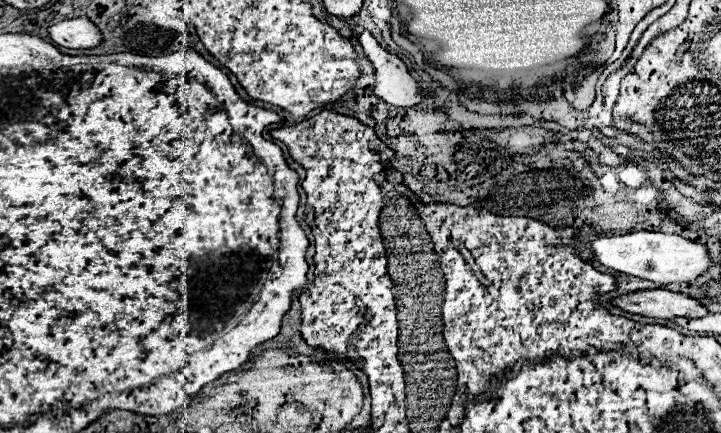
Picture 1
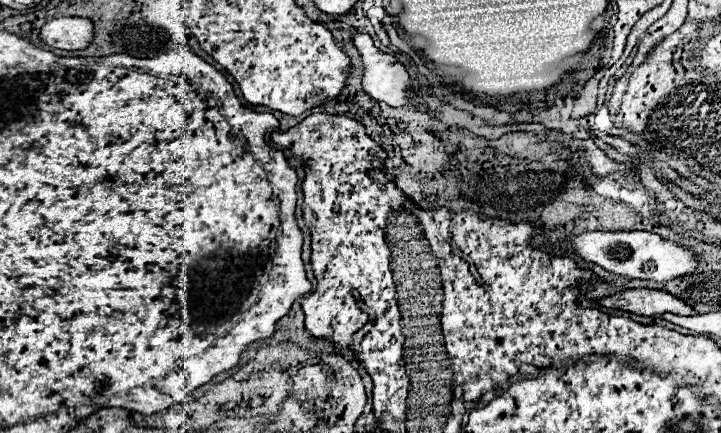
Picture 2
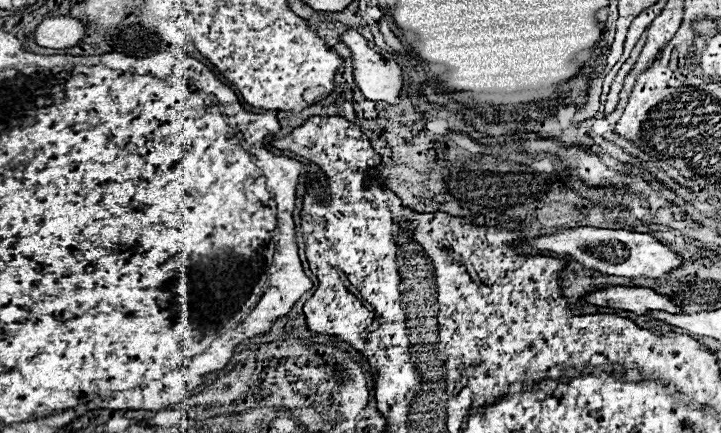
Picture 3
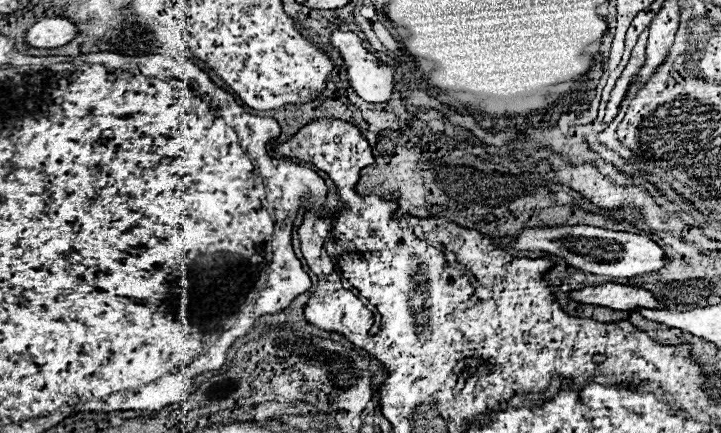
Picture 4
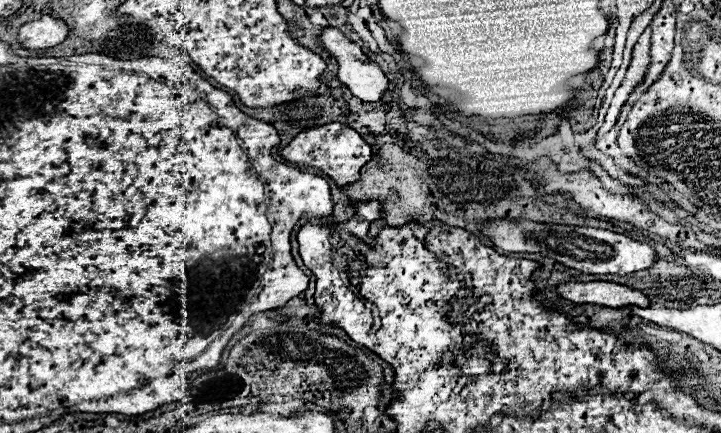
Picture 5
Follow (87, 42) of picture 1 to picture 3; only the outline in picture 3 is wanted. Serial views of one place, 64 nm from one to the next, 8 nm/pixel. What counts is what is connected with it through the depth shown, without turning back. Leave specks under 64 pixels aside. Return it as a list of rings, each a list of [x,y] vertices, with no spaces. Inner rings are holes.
[[[58,16],[58,18],[46,18],[40,22],[34,30],[34,42],[42,48],[70,48],[76,46],[84,36],[86,26],[70,16]]]

